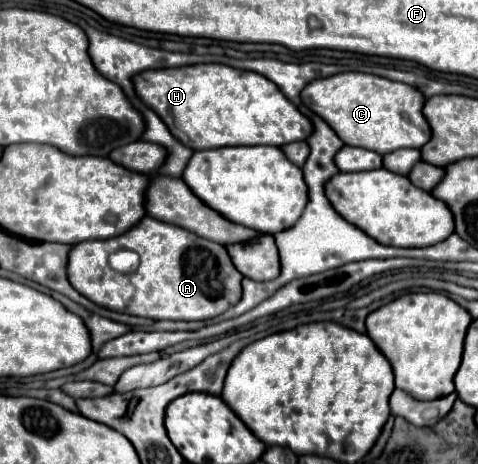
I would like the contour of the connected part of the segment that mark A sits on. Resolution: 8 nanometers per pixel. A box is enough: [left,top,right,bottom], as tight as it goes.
[67,217,243,321]

